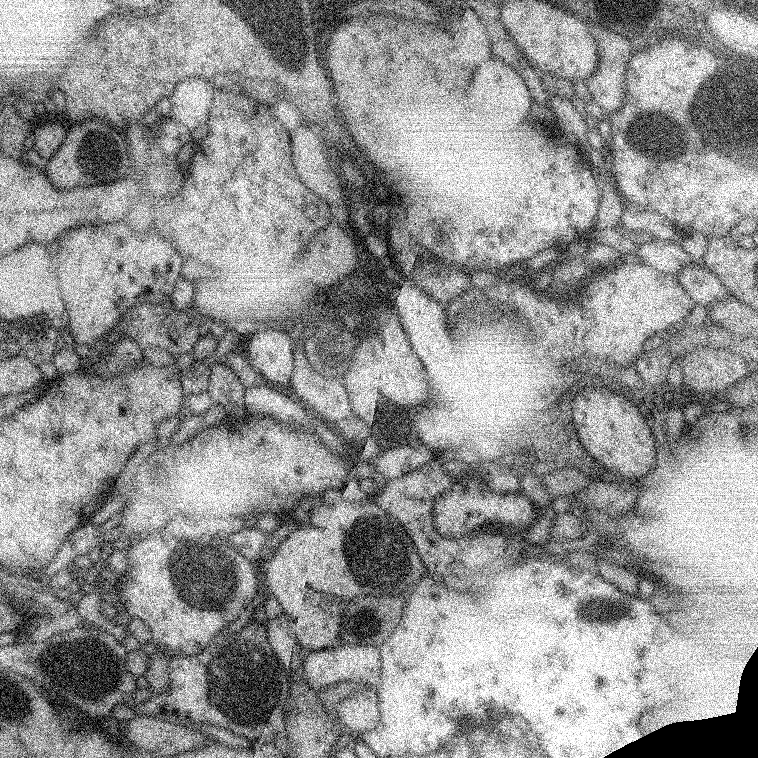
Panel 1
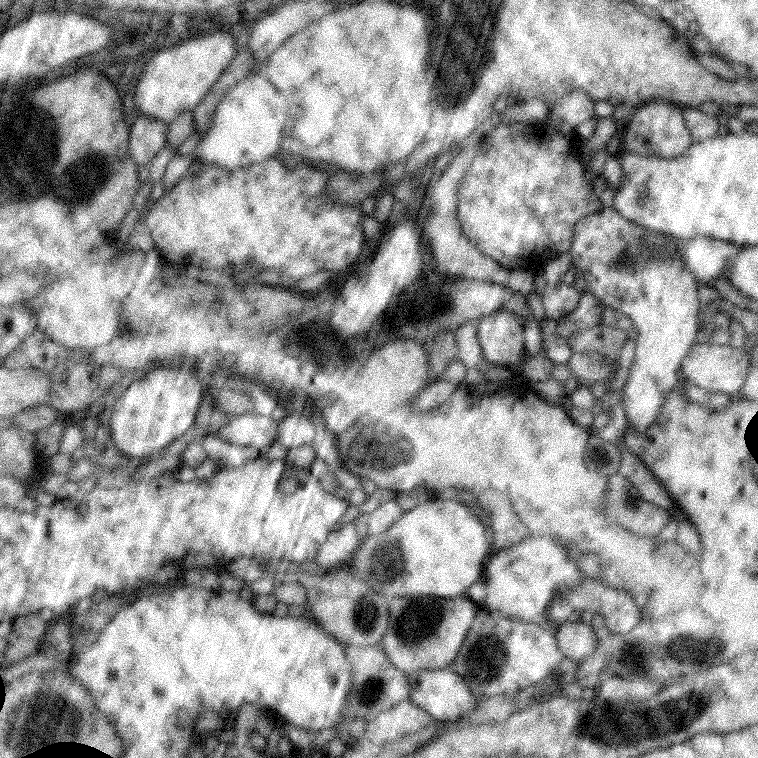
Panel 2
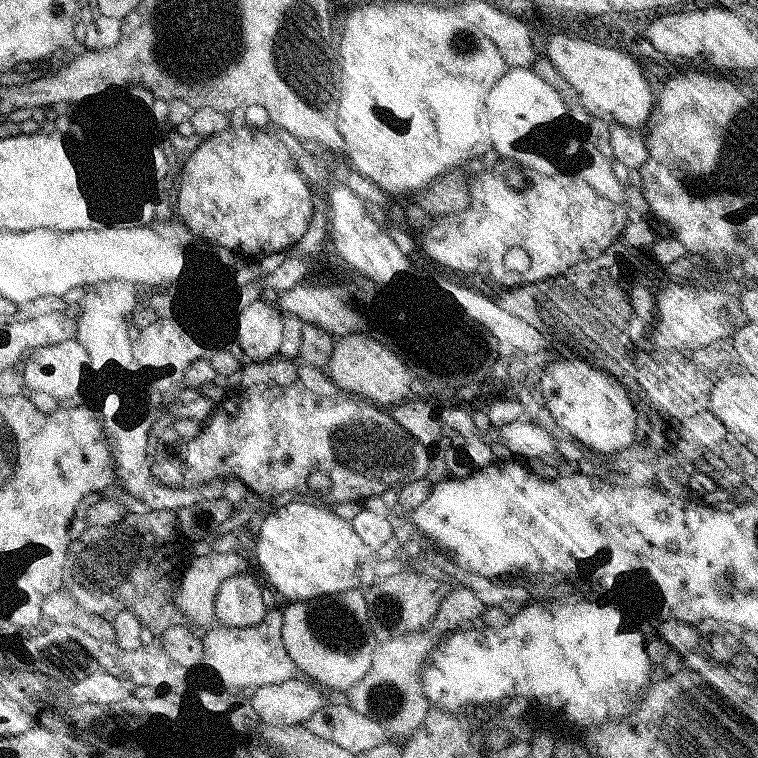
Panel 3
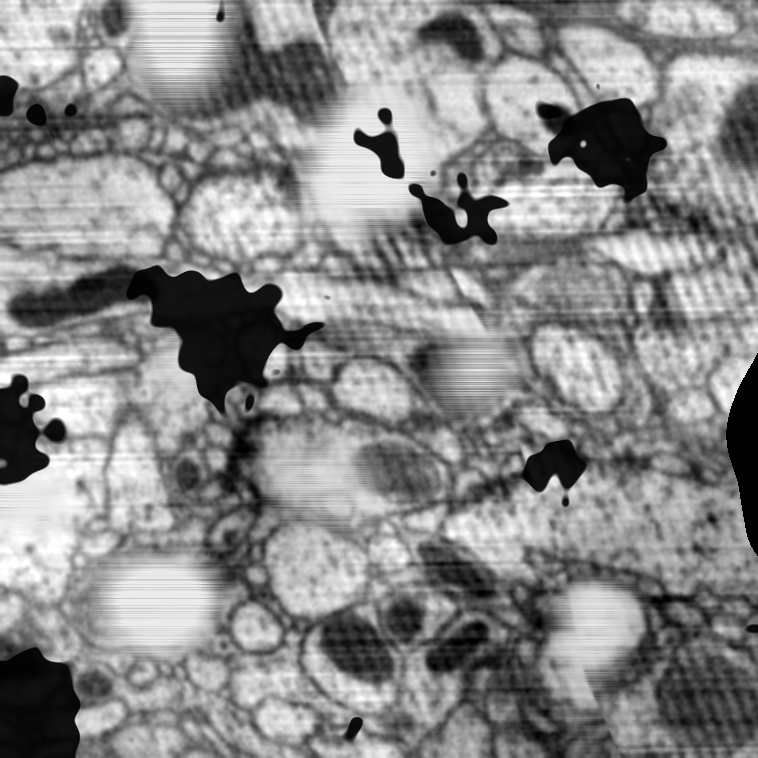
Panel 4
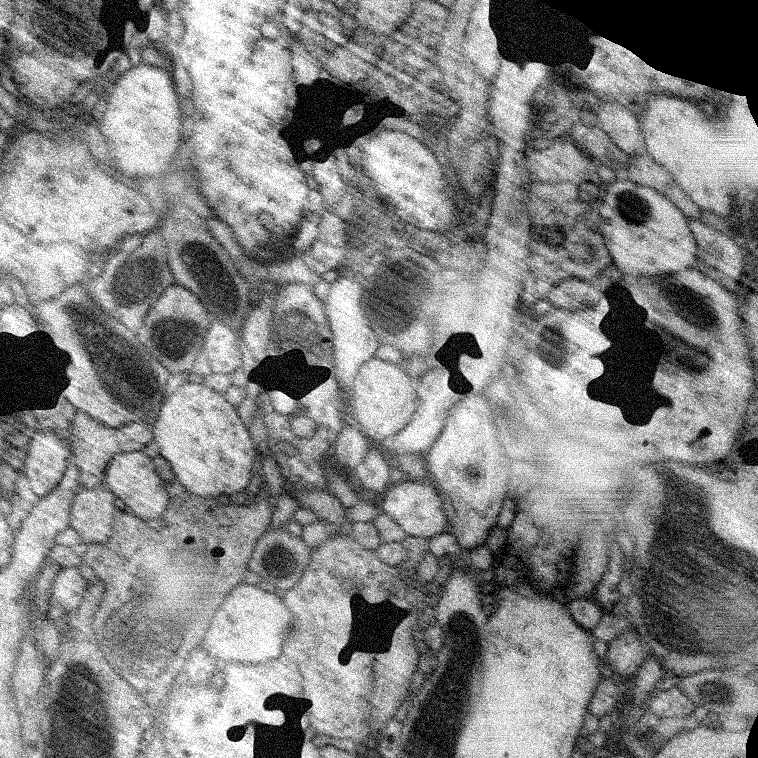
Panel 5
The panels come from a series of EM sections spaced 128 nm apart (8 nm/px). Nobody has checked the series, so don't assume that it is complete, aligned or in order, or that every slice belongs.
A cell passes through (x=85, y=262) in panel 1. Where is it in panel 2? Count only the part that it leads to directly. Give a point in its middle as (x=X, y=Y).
(x=661, y=298)

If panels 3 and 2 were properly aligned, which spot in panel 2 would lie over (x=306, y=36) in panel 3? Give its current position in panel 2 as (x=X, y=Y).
(x=459, y=40)

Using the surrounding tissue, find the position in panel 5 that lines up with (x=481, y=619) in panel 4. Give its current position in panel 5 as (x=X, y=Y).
(x=169, y=262)

